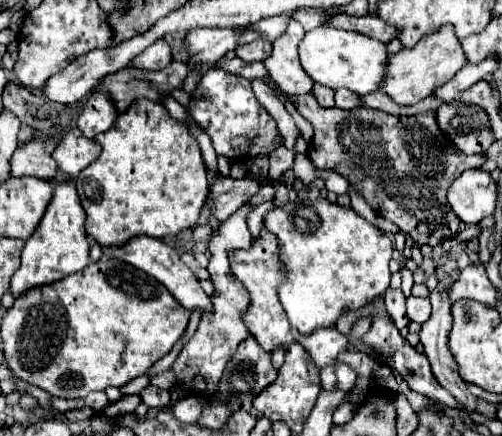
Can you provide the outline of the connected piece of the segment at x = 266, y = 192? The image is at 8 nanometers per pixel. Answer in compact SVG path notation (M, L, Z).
M263 185L263 187L259 189L259 193L257 193L255 197L251 197L249 203L259 205L259 203L263 203L263 201L273 201L273 199L275 199L275 189L273 189L273 185Z

